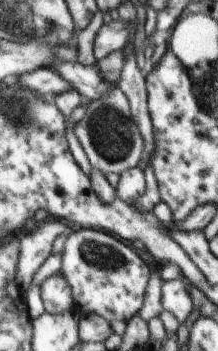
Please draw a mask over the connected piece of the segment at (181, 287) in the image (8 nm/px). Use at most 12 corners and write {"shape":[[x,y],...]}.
{"shape":[[185,276],[164,281],[162,305],[183,324],[194,308]]}

